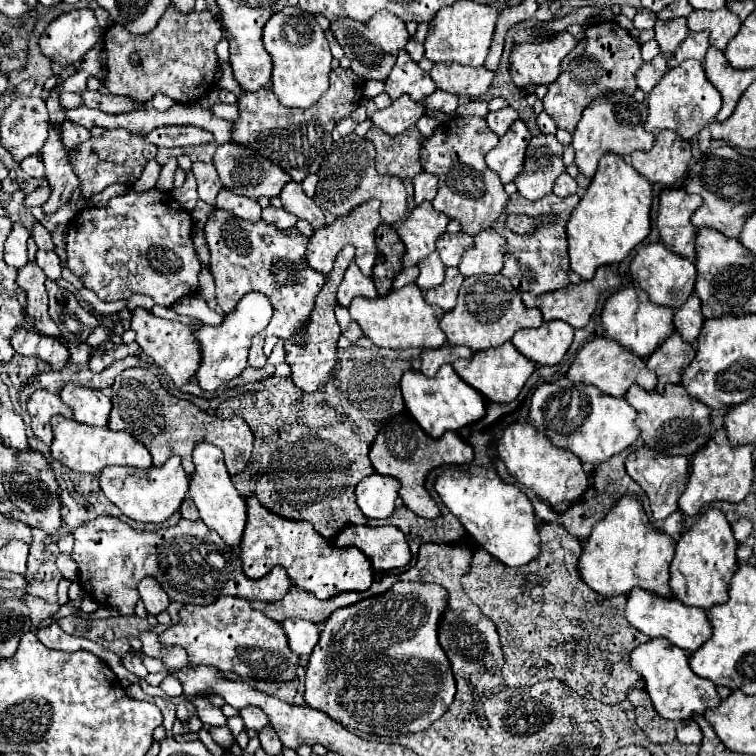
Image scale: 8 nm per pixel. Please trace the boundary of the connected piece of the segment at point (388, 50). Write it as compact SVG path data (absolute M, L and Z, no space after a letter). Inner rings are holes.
M378 11L368 23L338 19L332 23L332 33L340 47L344 49L346 57L350 59L352 71L364 79L386 79L390 69L394 67L398 51L404 49L404 45L410 39L404 21L390 11Z

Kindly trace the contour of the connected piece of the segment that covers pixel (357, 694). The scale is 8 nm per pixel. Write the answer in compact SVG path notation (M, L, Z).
M398 581L386 593L338 609L324 623L324 631L320 633L318 645L306 665L306 703L324 711L346 729L386 739L418 733L430 727L446 713L456 693L450 661L438 643L438 629L446 605L448 595L440 585Z

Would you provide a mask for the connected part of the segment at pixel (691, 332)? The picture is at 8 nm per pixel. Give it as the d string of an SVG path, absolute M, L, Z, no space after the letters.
M692 295L686 301L686 305L682 305L676 311L674 325L686 343L696 343L696 339L702 331L702 325L704 325L704 315L700 313L700 299L696 295Z

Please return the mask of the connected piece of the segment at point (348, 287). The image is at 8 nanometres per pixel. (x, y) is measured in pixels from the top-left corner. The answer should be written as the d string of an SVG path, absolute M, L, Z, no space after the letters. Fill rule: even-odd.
M352 263L342 279L342 285L338 287L338 303L342 307L350 307L350 301L354 297L368 297L368 299L376 299L378 291L374 287L374 281L366 275L362 275L362 271L358 269L356 263Z

